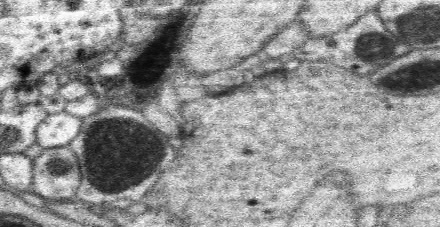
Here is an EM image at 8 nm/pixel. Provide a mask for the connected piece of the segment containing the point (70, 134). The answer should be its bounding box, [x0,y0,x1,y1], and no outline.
[36,111,82,149]

